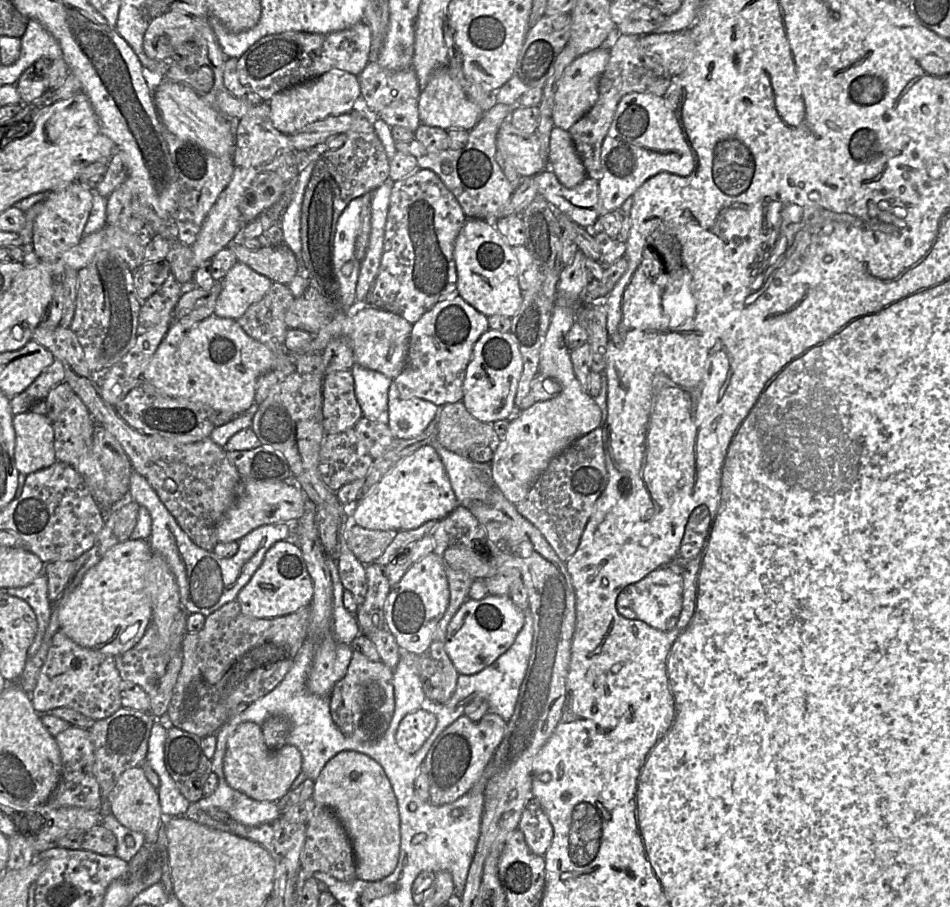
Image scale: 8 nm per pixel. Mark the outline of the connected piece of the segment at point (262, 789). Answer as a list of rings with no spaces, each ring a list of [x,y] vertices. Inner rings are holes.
[[[253,722],[240,723],[227,741],[223,759],[223,773],[228,785],[257,801],[277,802],[290,790],[302,772],[302,756],[299,749],[285,744],[278,750],[270,750],[265,744],[261,727]]]

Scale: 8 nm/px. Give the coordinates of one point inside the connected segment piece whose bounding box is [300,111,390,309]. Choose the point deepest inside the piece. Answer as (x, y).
(361, 165)

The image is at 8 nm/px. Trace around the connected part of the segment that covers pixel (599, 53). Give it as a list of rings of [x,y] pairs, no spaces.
[[[597,48],[577,57],[564,71],[554,95],[552,118],[554,127],[569,130],[586,115],[598,100],[600,76],[609,61],[609,50]]]

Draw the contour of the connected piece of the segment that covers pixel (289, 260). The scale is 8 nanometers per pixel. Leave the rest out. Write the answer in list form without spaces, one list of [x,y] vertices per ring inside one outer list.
[[[234,239],[227,247],[235,254],[238,261],[248,265],[257,273],[284,285],[298,274],[296,258],[285,244],[249,250],[242,242],[241,239]]]

